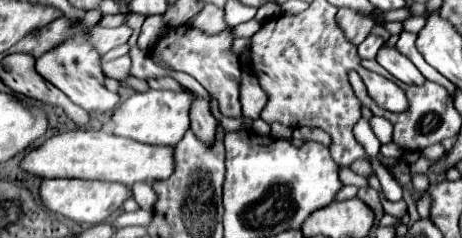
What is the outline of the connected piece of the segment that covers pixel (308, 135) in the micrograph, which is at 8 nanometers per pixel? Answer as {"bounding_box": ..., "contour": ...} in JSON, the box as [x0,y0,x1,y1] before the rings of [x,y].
{"bounding_box":[293,127,329,145],"contour":[[[297,127],[293,129],[293,137],[301,139],[301,141],[319,141],[323,145],[329,145],[329,137],[321,137],[321,129],[305,129],[305,127]]]}

